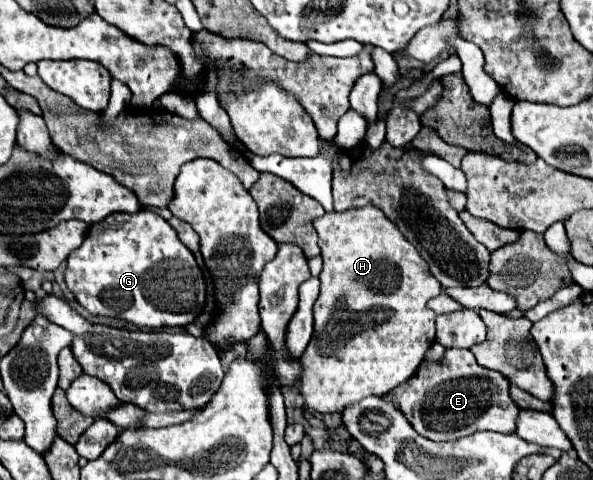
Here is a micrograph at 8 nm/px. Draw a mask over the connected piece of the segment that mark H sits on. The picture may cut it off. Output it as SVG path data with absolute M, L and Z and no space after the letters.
M360 206L360 208L350 208L350 210L344 210L344 212L326 212L324 216L316 218L314 222L314 230L318 232L318 246L322 250L322 260L324 260L324 266L322 266L322 272L320 272L320 298L316 300L314 304L314 336L302 356L302 366L304 366L304 372L302 372L302 378L300 378L300 392L304 396L304 402L308 404L310 410L314 412L340 412L344 410L350 402L358 402L366 396L380 396L380 394L386 394L390 392L394 386L402 384L406 378L410 378L410 374L414 374L414 370L418 370L426 350L434 344L434 318L436 318L436 312L428 308L428 300L438 296L442 292L442 286L440 282L430 274L428 270L428 264L424 262L424 258L420 258L418 250L402 236L402 232L394 226L394 222L390 222L384 212L378 208L378 206Z

